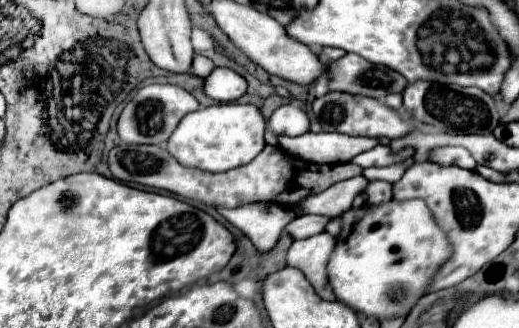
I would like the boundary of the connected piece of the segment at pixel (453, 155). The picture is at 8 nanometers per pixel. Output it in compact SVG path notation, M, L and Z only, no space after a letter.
M445 146L445 148L437 148L431 152L429 162L435 164L445 164L445 166L461 166L465 170L475 170L477 162L475 158L469 154L467 148L463 146Z

